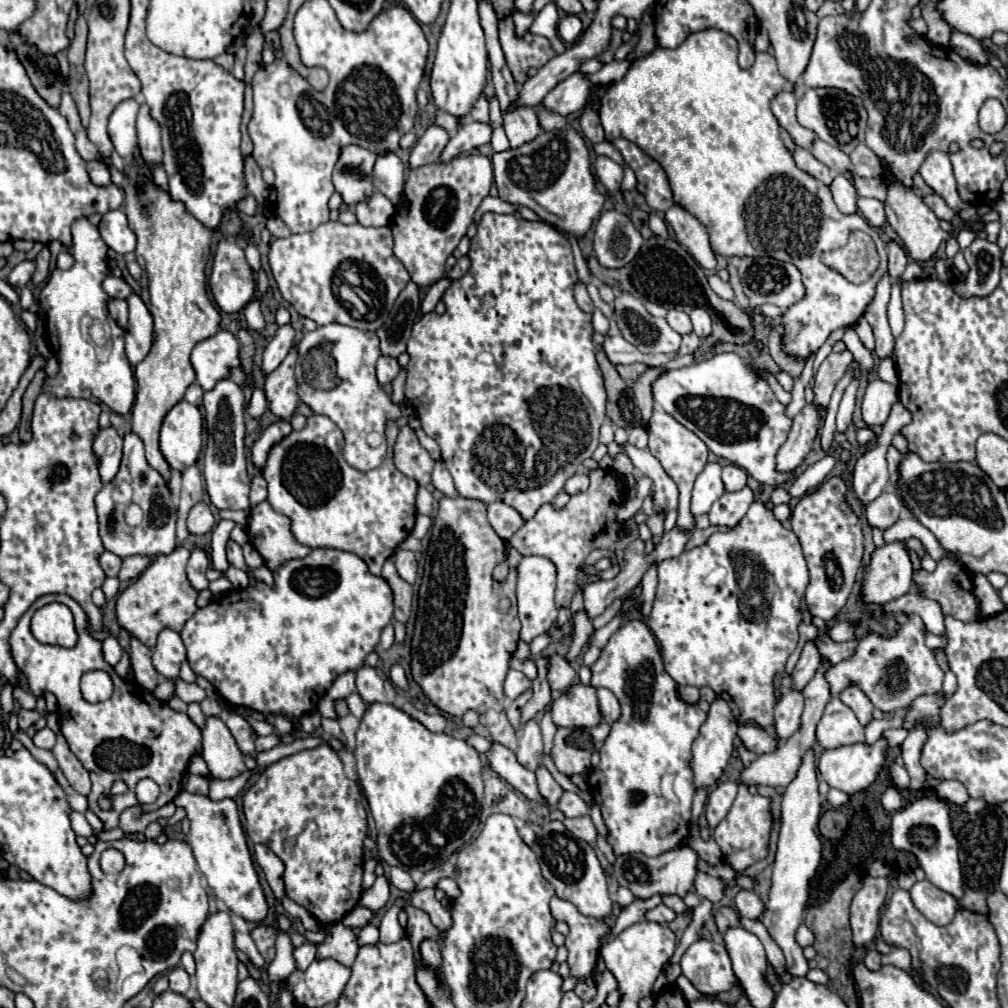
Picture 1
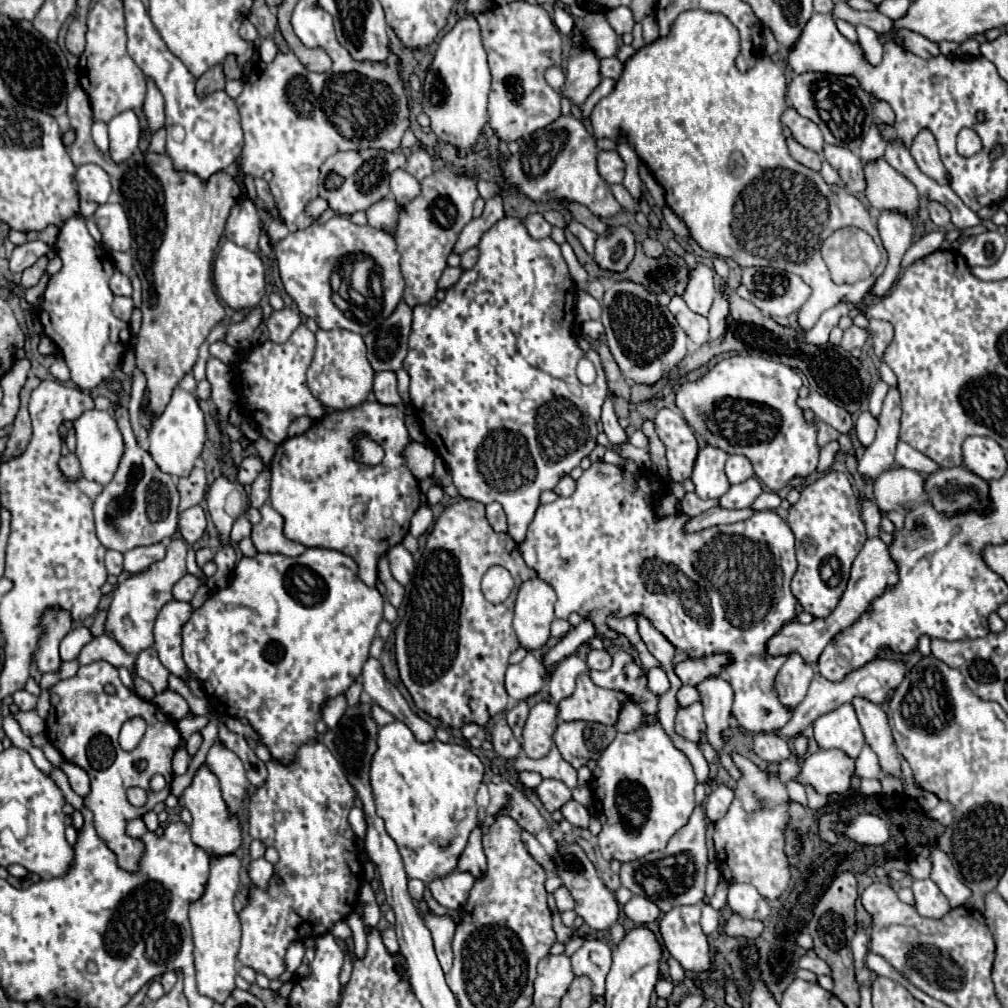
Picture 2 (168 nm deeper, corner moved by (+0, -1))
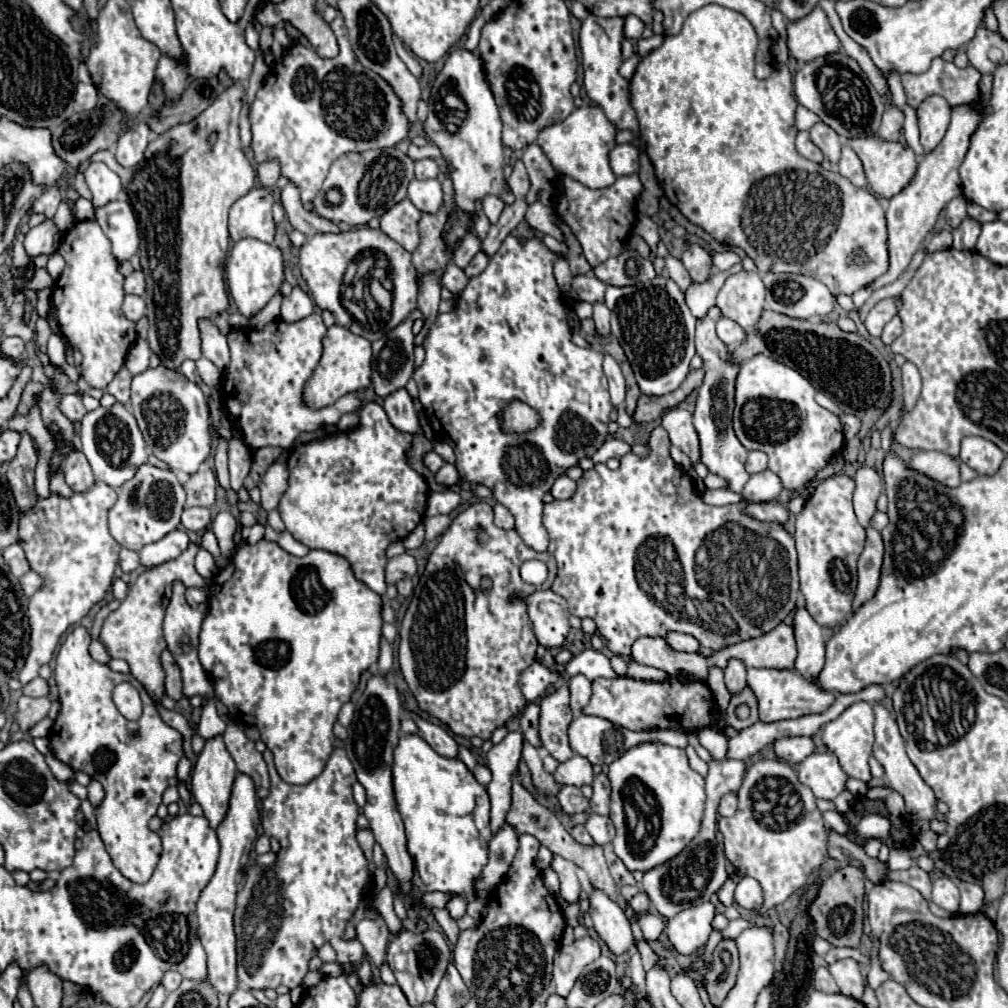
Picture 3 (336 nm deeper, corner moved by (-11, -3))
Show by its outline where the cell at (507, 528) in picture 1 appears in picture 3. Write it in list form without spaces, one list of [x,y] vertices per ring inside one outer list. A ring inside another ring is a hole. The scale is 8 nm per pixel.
[[[496,504],[494,506],[494,524],[504,530],[510,530],[510,528],[514,528],[514,516],[502,504]]]

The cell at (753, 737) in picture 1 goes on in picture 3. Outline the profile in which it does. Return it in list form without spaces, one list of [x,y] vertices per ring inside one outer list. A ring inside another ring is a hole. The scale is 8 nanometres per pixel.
[[[796,736],[796,738],[780,738],[774,742],[774,752],[778,758],[790,762],[790,764],[798,764],[802,762],[806,756],[810,756],[814,752],[814,742],[810,736]]]

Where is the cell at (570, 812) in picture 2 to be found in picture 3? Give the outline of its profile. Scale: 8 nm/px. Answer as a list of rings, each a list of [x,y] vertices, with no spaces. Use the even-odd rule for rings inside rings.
[[[590,812],[590,818],[586,822],[586,830],[594,838],[594,842],[600,844],[600,846],[612,842],[614,832],[616,832],[614,824],[612,824],[612,820],[608,816],[600,816],[600,814],[594,814],[594,812]]]

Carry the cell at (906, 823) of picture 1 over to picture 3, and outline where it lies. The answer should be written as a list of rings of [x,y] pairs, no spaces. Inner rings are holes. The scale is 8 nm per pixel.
[[[960,882],[958,884],[962,900],[960,900],[960,912],[962,914],[976,914],[984,904],[984,890],[976,884]]]

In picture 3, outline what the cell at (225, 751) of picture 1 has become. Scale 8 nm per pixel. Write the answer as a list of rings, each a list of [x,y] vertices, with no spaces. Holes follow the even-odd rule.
[[[238,774],[232,796],[230,796],[230,808],[216,828],[218,840],[220,840],[220,858],[218,868],[212,876],[212,880],[206,884],[198,898],[196,914],[198,914],[198,936],[200,942],[208,954],[208,980],[220,994],[232,994],[236,990],[238,978],[236,978],[236,934],[234,934],[234,904],[236,904],[236,892],[242,882],[242,868],[248,862],[250,848],[256,840],[256,828],[260,824],[260,812],[256,804],[256,792],[254,782],[246,774]]]

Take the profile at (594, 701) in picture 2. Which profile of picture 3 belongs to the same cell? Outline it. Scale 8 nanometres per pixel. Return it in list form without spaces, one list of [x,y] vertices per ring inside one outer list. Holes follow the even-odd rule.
[[[618,676],[614,680],[598,678],[592,682],[592,698],[588,706],[582,710],[584,714],[606,718],[614,724],[620,724],[628,730],[642,732],[642,730],[680,730],[680,732],[698,732],[706,726],[712,726],[716,730],[724,730],[726,726],[732,726],[734,730],[744,730],[758,722],[758,702],[754,700],[754,692],[750,692],[750,686],[746,686],[742,692],[734,694],[730,698],[730,704],[724,712],[716,710],[716,700],[712,696],[712,690],[702,680],[690,680],[688,676],[668,676],[664,682],[650,682],[650,680],[634,680],[628,676]],[[738,704],[750,706],[750,716],[746,720],[736,718],[734,708]]]

